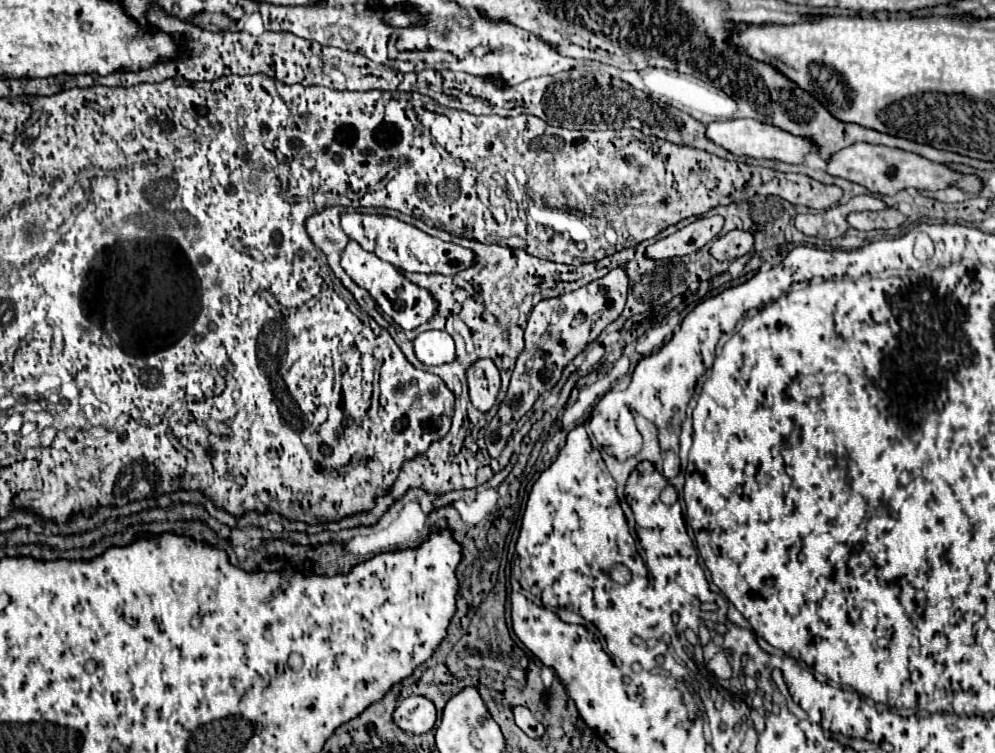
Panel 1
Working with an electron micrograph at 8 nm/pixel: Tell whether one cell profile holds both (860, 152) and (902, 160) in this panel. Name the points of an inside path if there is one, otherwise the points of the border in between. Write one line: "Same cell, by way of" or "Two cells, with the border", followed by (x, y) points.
Same cell, by way of (881, 151)

